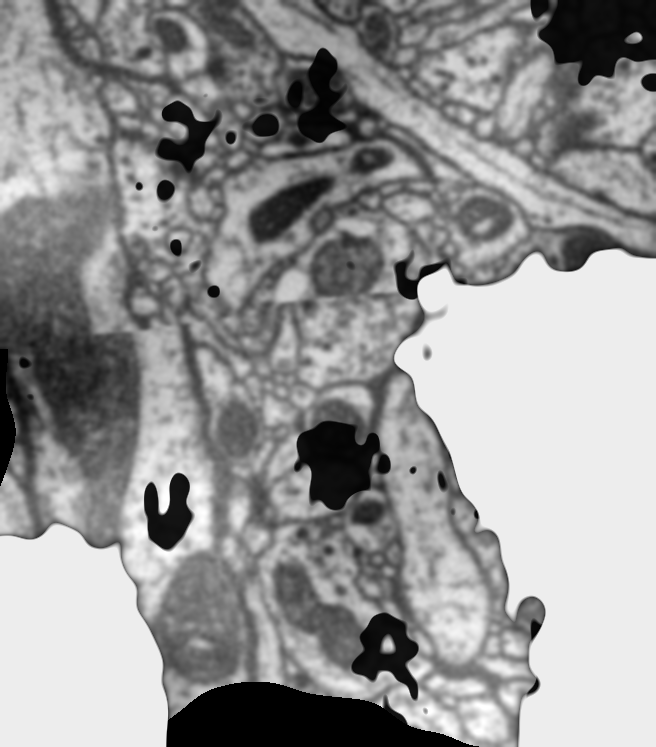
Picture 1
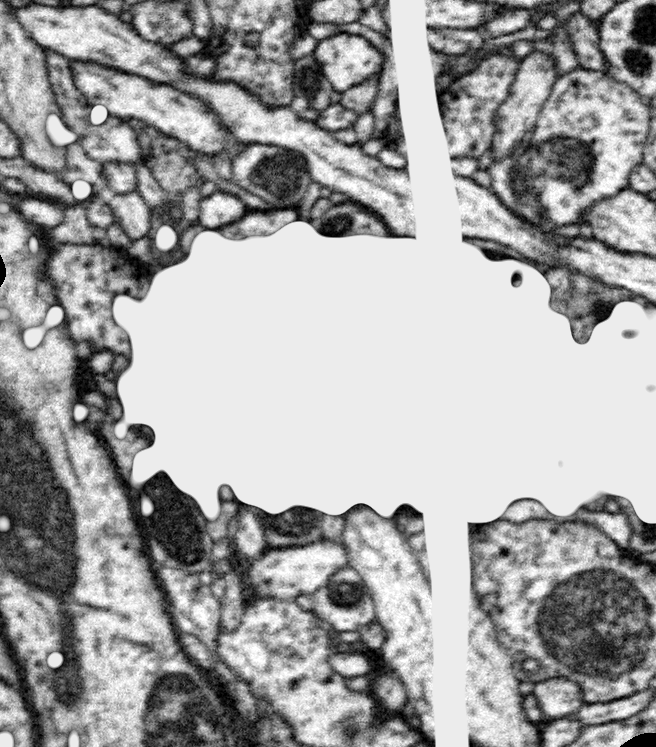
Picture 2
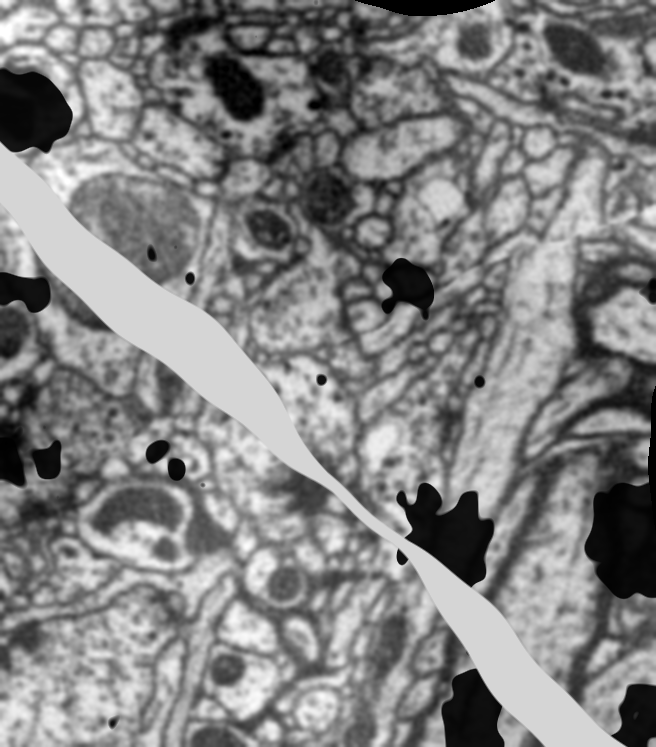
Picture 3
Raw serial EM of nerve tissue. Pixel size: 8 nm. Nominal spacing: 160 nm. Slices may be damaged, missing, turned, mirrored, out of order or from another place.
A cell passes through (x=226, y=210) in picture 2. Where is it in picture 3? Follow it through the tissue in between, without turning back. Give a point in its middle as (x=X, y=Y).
(x=372, y=232)

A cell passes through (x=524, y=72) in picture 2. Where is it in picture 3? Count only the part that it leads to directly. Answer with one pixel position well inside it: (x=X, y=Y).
(x=113, y=102)

